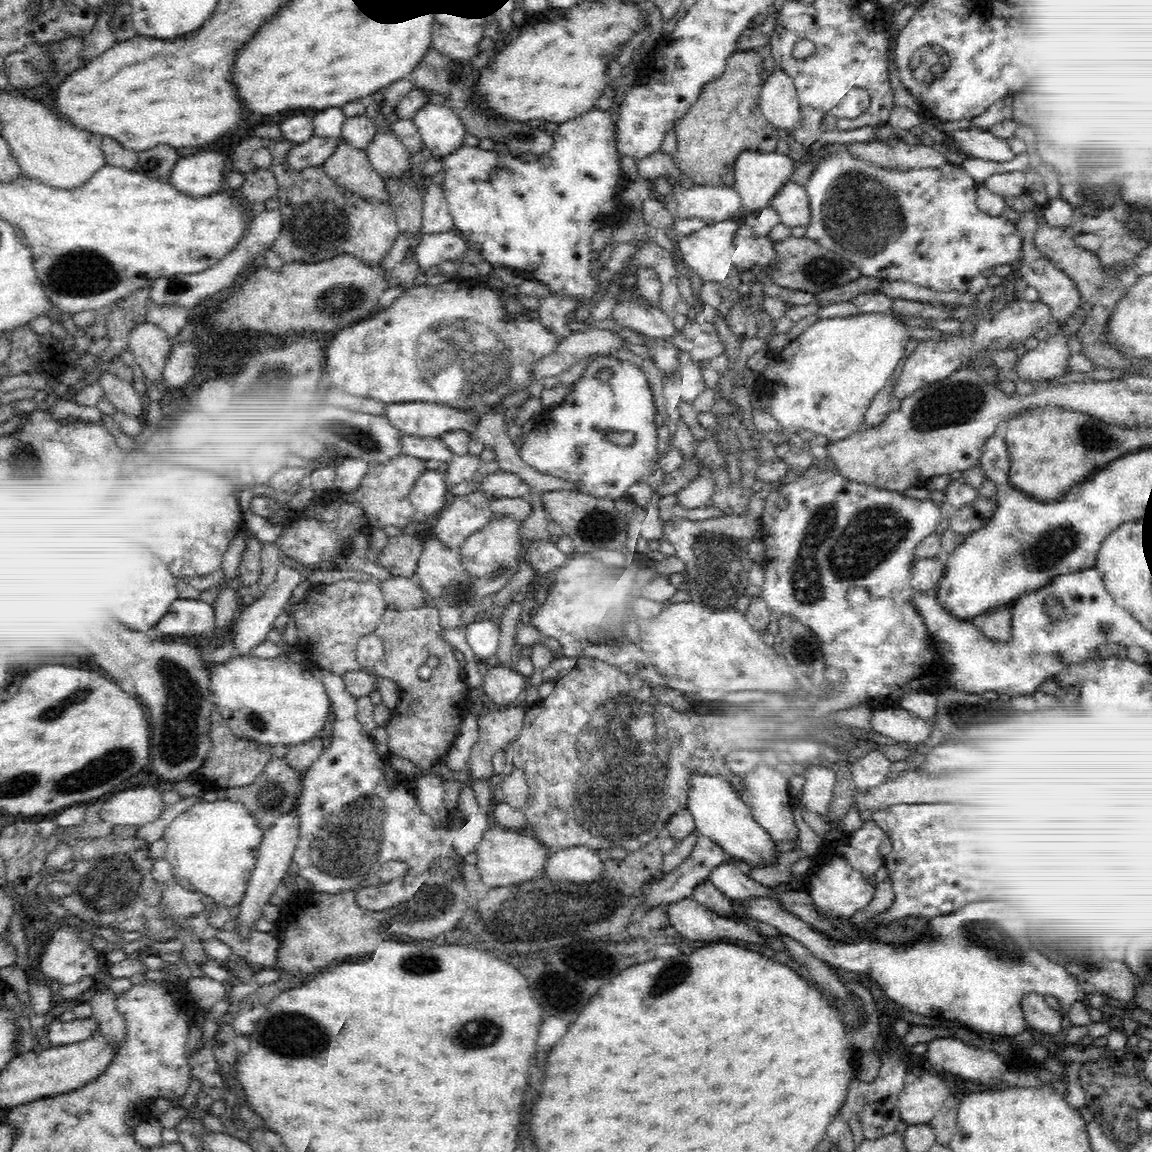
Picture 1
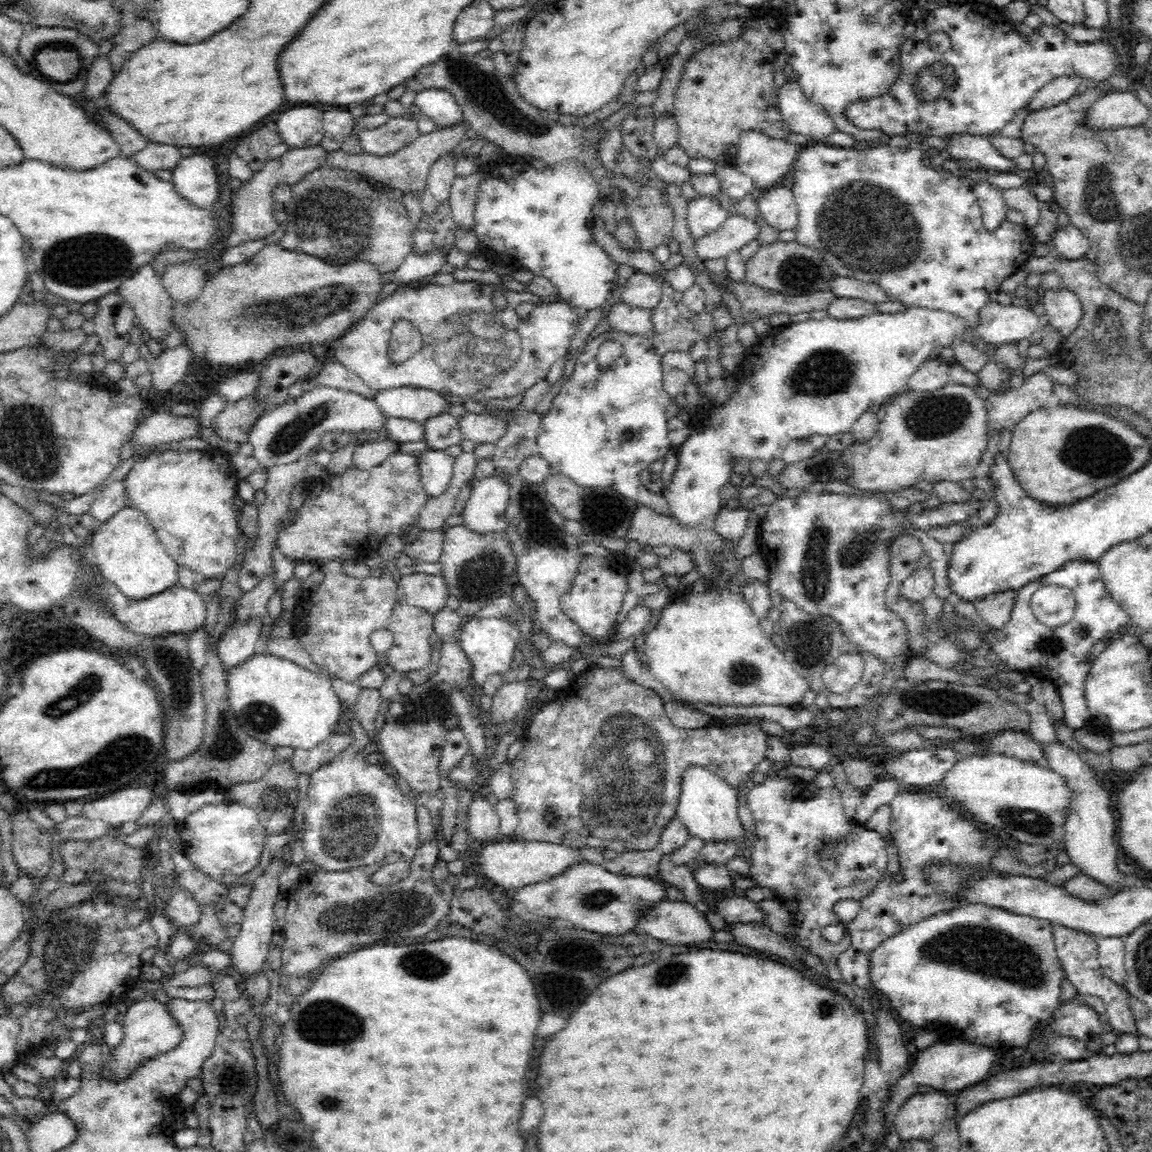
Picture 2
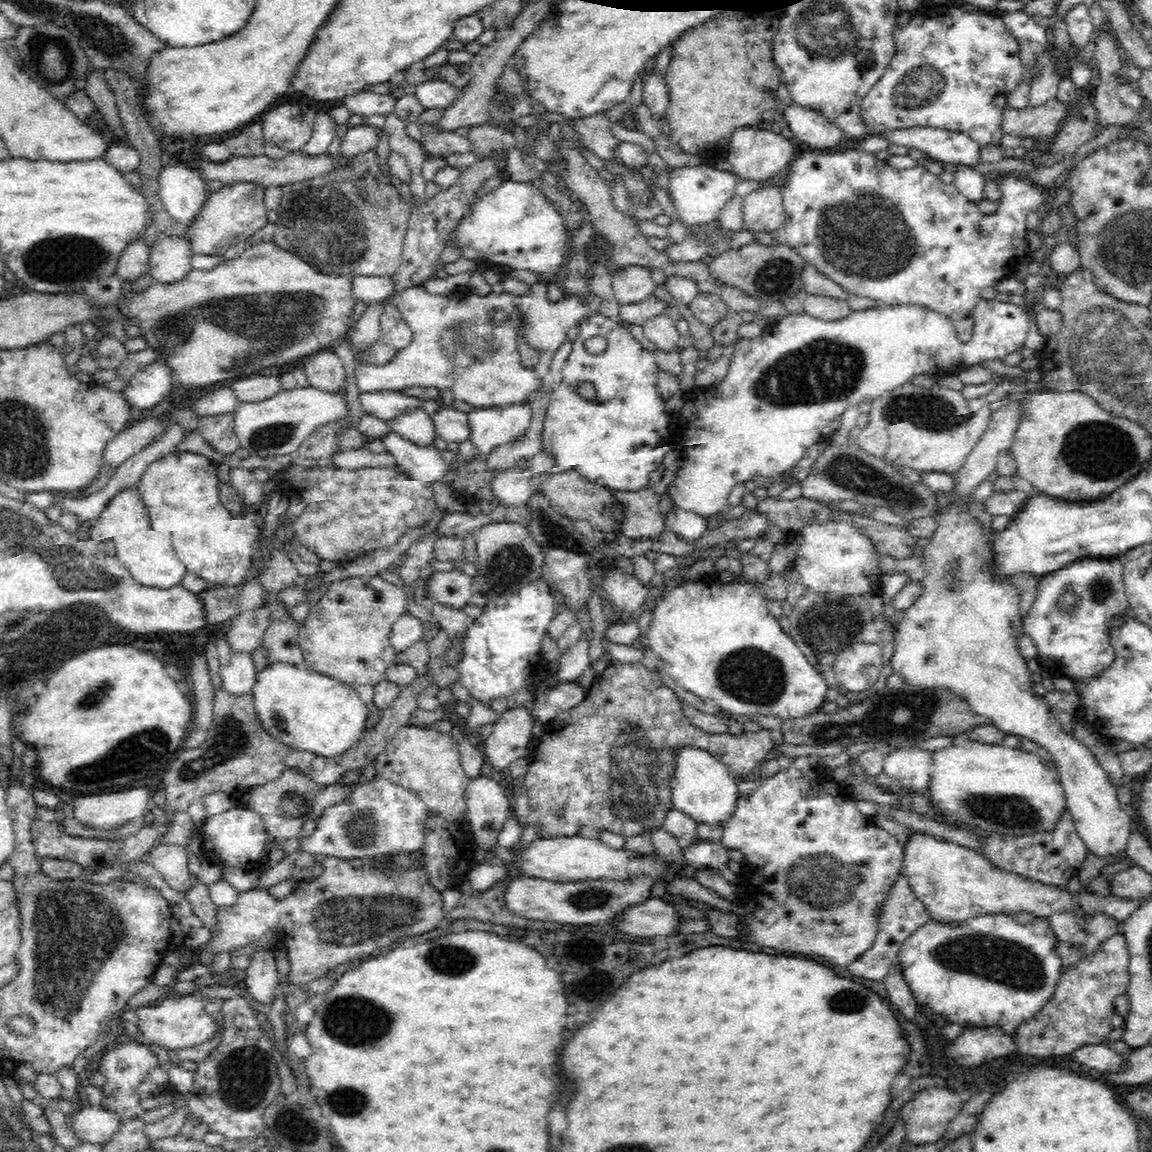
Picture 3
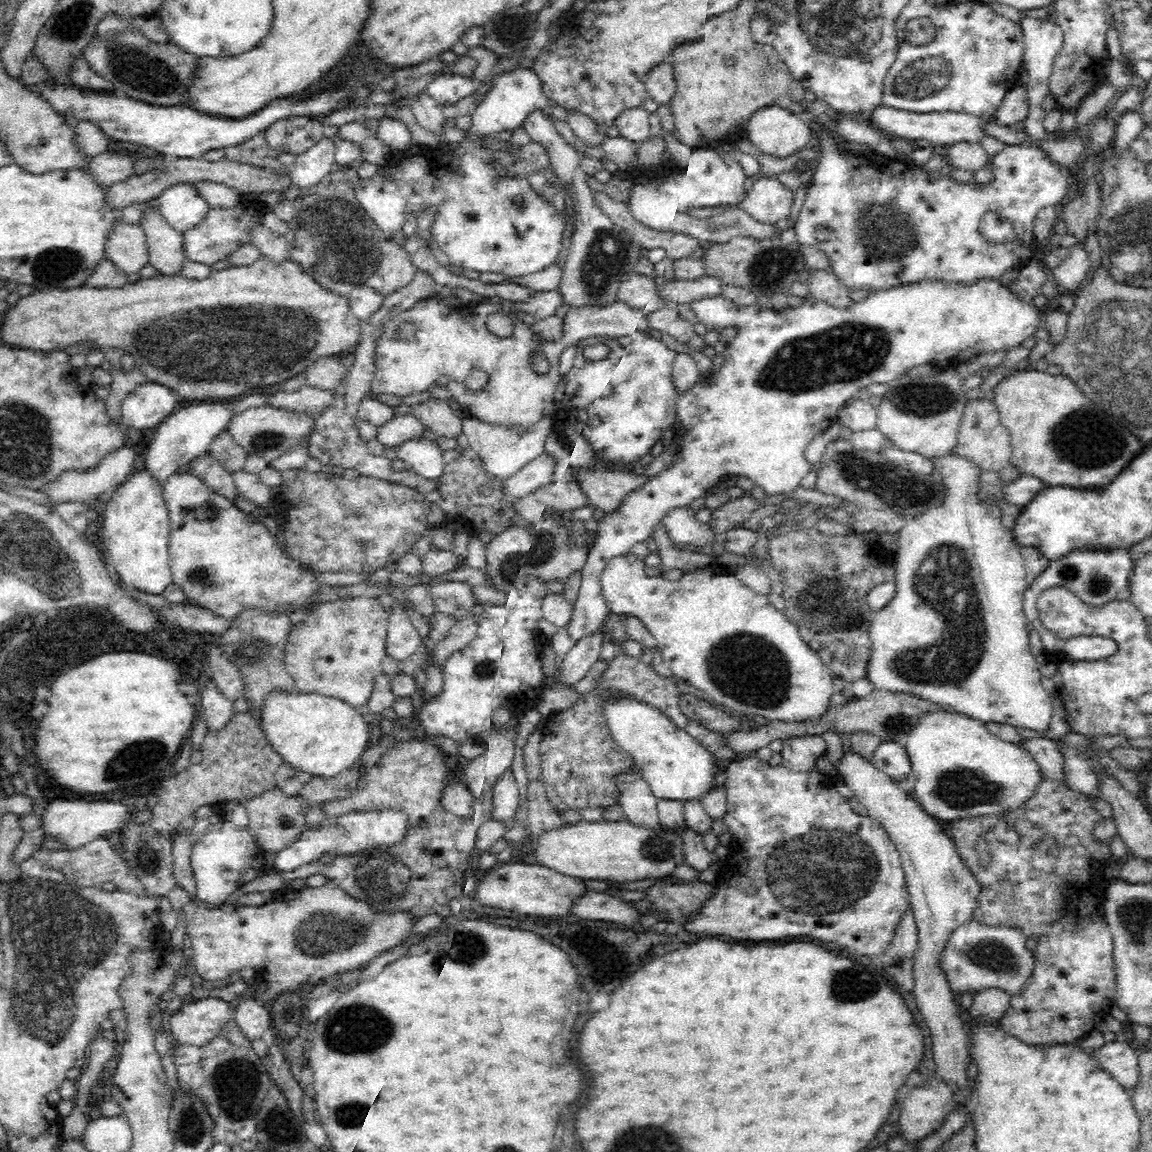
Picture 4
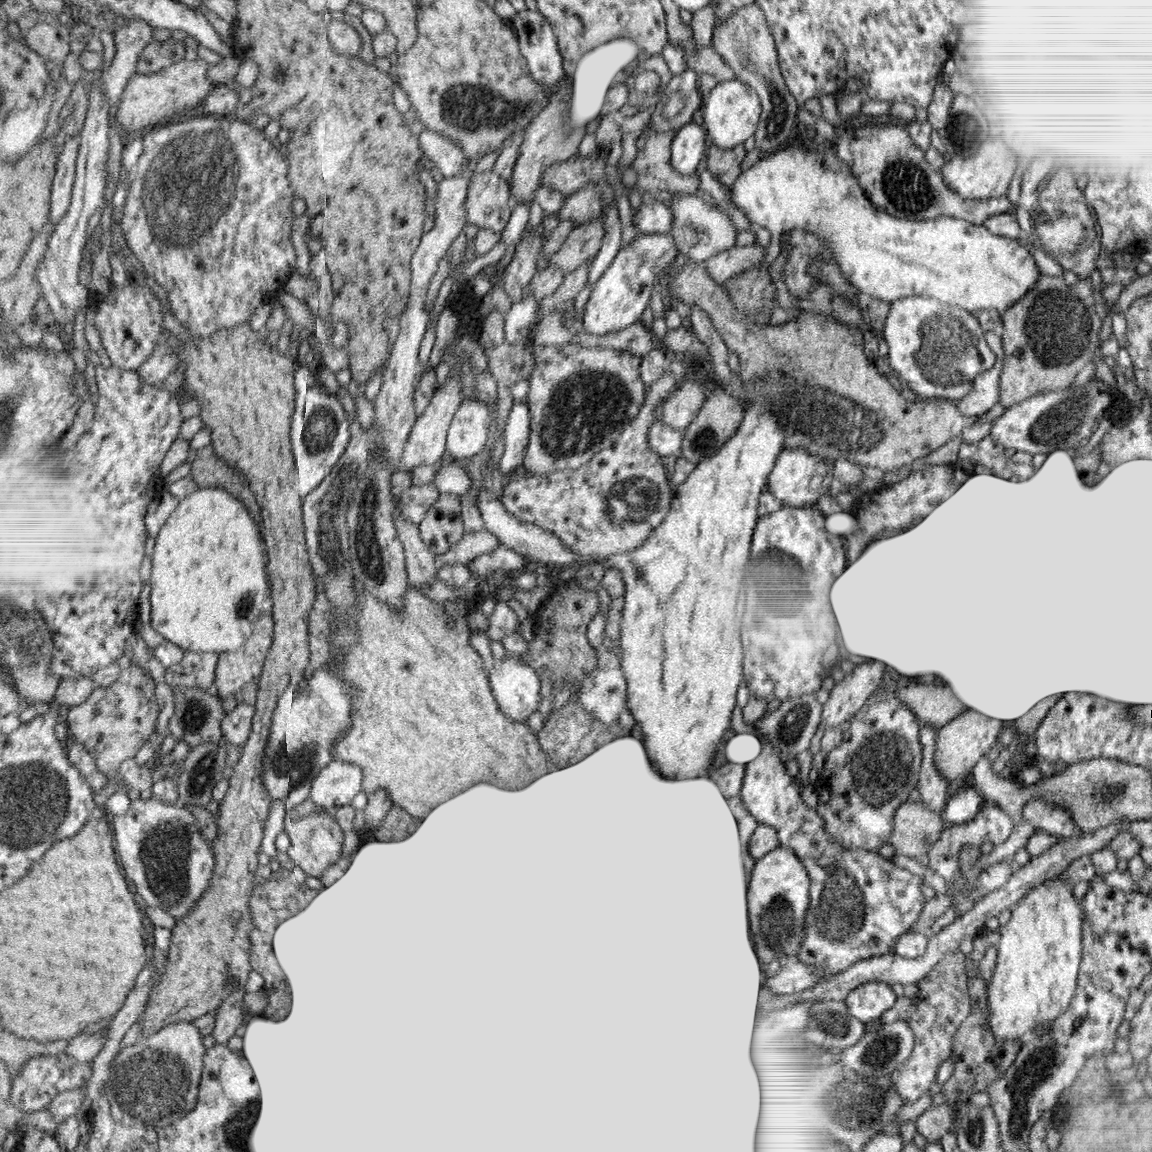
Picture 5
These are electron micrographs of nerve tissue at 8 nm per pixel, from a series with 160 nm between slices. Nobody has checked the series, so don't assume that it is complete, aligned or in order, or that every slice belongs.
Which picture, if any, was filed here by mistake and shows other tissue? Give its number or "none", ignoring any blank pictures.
5

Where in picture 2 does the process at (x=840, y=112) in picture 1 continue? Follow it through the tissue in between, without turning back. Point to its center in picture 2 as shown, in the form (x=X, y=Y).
(x=992, y=73)

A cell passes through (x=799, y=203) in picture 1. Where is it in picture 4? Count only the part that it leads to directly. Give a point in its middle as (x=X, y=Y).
(x=768, y=202)

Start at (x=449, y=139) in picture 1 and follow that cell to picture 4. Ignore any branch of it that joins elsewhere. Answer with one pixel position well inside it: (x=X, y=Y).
(x=448, y=89)

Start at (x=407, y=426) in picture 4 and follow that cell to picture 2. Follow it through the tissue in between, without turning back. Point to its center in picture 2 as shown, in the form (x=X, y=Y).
(x=442, y=431)

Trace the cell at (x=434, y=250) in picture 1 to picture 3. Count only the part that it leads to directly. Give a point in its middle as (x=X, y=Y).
(x=370, y=291)

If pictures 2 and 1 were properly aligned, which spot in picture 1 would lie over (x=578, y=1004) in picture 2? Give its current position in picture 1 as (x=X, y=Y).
(x=596, y=1004)

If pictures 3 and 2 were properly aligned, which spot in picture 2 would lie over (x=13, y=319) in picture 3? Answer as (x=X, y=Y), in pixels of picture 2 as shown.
(x=23, y=317)

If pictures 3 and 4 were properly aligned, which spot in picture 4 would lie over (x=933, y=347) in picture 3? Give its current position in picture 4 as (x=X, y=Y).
(x=946, y=335)

